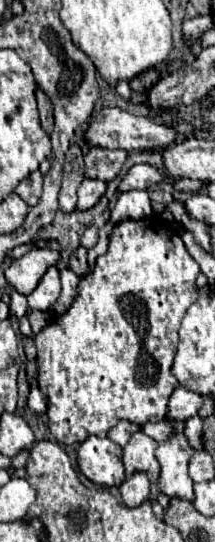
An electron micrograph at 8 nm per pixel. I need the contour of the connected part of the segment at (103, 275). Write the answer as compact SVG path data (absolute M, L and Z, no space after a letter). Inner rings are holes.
M147 218L147 220L125 220L119 222L109 238L109 250L97 258L93 274L89 274L87 278L83 278L77 286L77 296L71 304L71 308L59 316L55 322L47 324L37 336L35 336L35 346L37 346L37 368L39 368L39 390L47 396L49 406L47 406L47 418L49 418L49 430L51 434L57 438L59 444L77 444L77 442L85 442L91 434L95 436L105 436L109 428L113 428L119 420L129 420L133 424L143 426L145 422L161 422L167 416L167 404L169 398L173 394L173 390L177 388L177 378L171 374L171 366L173 366L173 356L177 352L177 342L179 342L179 326L181 320L185 316L185 312L189 310L189 306L197 300L199 292L195 286L195 280L199 276L199 266L197 262L189 256L189 252L185 250L185 244L181 240L181 236L169 228L163 226L157 218Z

